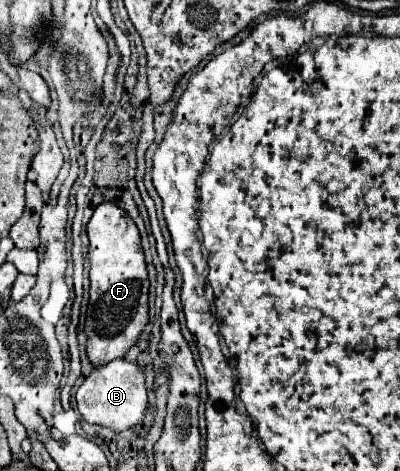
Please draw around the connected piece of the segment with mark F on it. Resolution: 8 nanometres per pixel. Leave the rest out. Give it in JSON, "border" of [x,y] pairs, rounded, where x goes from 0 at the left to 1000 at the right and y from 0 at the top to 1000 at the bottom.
{"border":[[[260,427],[235,444],[220,469],[225,503],[225,643],[215,660],[220,758],[235,779],[265,775],[275,762],[310,758],[350,720],[370,686],[370,575],[350,520],[350,490],[330,461],[280,427]]]}

